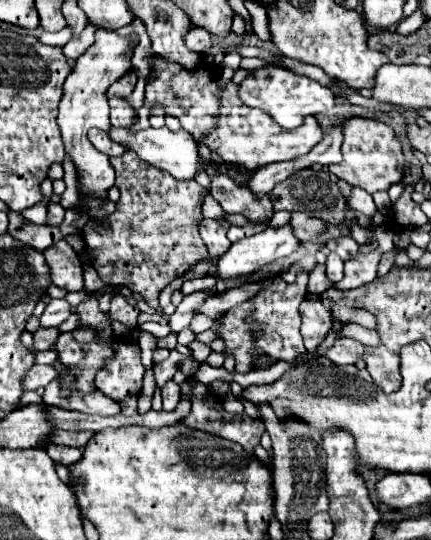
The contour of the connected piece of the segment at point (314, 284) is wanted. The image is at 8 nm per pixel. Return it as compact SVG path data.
M318 264L312 272L310 272L310 280L308 280L308 292L310 294L322 294L326 292L328 288L332 288L334 284L328 280L326 276L326 266Z

